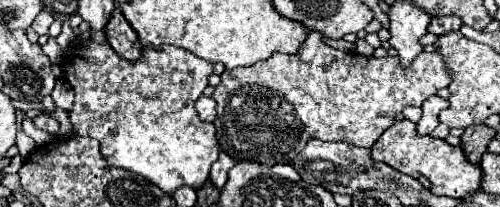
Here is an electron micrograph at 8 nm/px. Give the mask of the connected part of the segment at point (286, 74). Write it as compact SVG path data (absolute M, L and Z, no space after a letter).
M311 30L305 38L305 42L301 44L301 48L297 50L297 54L283 54L283 52L275 52L273 56L269 56L267 60L261 60L249 68L237 68L237 70L225 70L221 74L221 82L219 86L215 86L213 98L217 102L217 120L213 122L217 128L217 140L219 146L225 154L233 156L237 162L257 162L257 164L265 164L265 166L273 166L273 164L289 164L293 162L293 158L297 158L301 154L301 150L305 148L305 144L311 138L323 138L325 142L347 142L353 146L363 146L363 148L371 148L373 142L381 136L383 130L389 128L389 124L393 124L397 112L401 112L405 106L421 106L429 96L433 96L437 90L447 88L449 86L449 68L445 68L445 58L435 50L435 52L423 52L421 56L417 56L417 60L413 60L413 64L409 68L403 68L401 62L397 60L397 56L385 56L385 58L365 58L361 54L355 52L341 52L335 50L331 46L327 46L323 42L323 36L315 30Z

